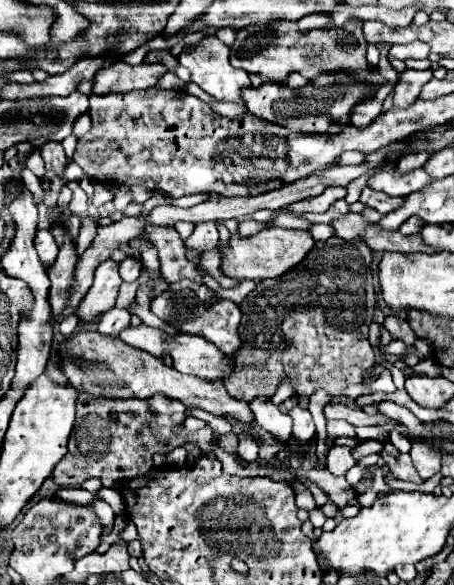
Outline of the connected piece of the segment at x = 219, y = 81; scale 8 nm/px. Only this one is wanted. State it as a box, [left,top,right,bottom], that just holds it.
[179,35,251,105]

